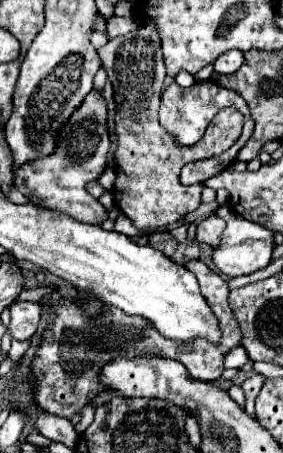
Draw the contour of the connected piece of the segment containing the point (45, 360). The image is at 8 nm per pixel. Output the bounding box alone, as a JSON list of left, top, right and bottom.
[32,261,240,419]

